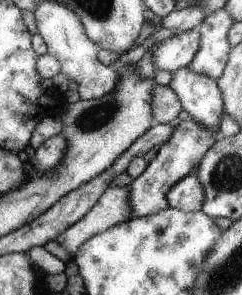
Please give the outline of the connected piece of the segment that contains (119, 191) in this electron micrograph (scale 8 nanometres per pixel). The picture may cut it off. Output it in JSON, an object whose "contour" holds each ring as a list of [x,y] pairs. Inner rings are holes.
{"contour":[[[109,185],[91,210],[57,234],[54,240],[69,253],[69,262],[80,244],[93,235],[128,221],[131,219],[130,212],[128,186]]]}

